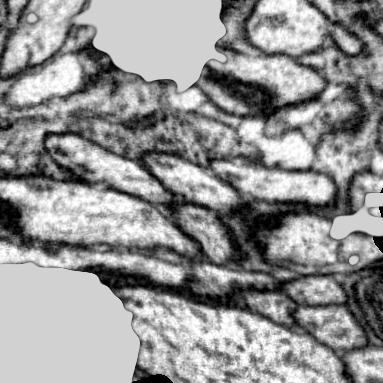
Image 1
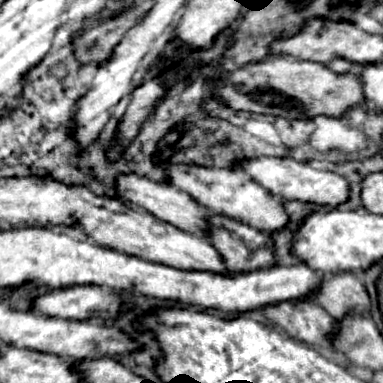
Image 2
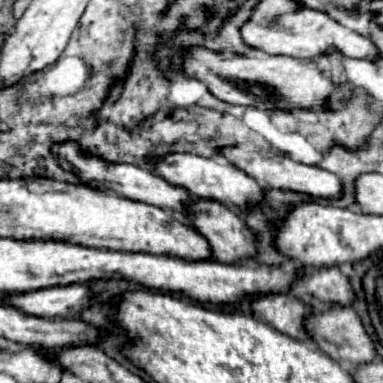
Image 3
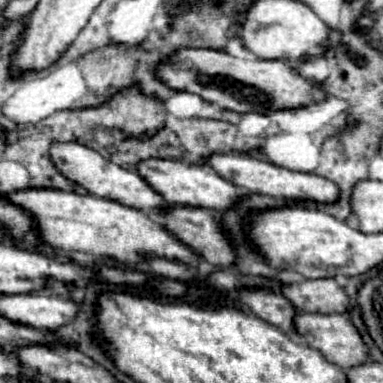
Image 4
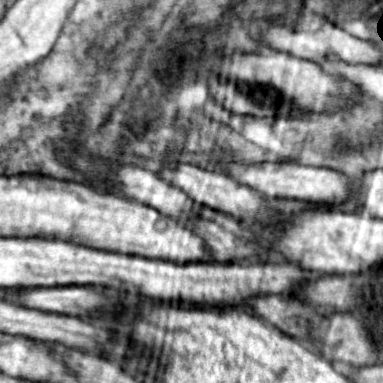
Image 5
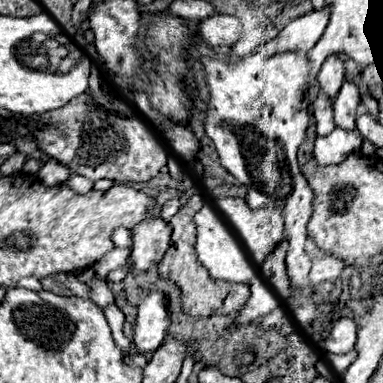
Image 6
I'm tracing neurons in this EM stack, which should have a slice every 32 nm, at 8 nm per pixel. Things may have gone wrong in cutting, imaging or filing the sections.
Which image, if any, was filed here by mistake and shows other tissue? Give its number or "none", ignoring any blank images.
6

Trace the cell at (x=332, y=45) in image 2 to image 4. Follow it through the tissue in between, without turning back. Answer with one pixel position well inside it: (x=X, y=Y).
(x=276, y=27)

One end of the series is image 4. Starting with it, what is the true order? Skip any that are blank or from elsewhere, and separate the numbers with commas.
4, 1, 3, 5, 2

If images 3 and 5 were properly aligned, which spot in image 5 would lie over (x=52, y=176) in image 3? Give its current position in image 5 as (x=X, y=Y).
(x=50, y=173)

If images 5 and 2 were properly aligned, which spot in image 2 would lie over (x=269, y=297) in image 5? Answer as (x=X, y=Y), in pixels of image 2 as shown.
(x=278, y=302)

